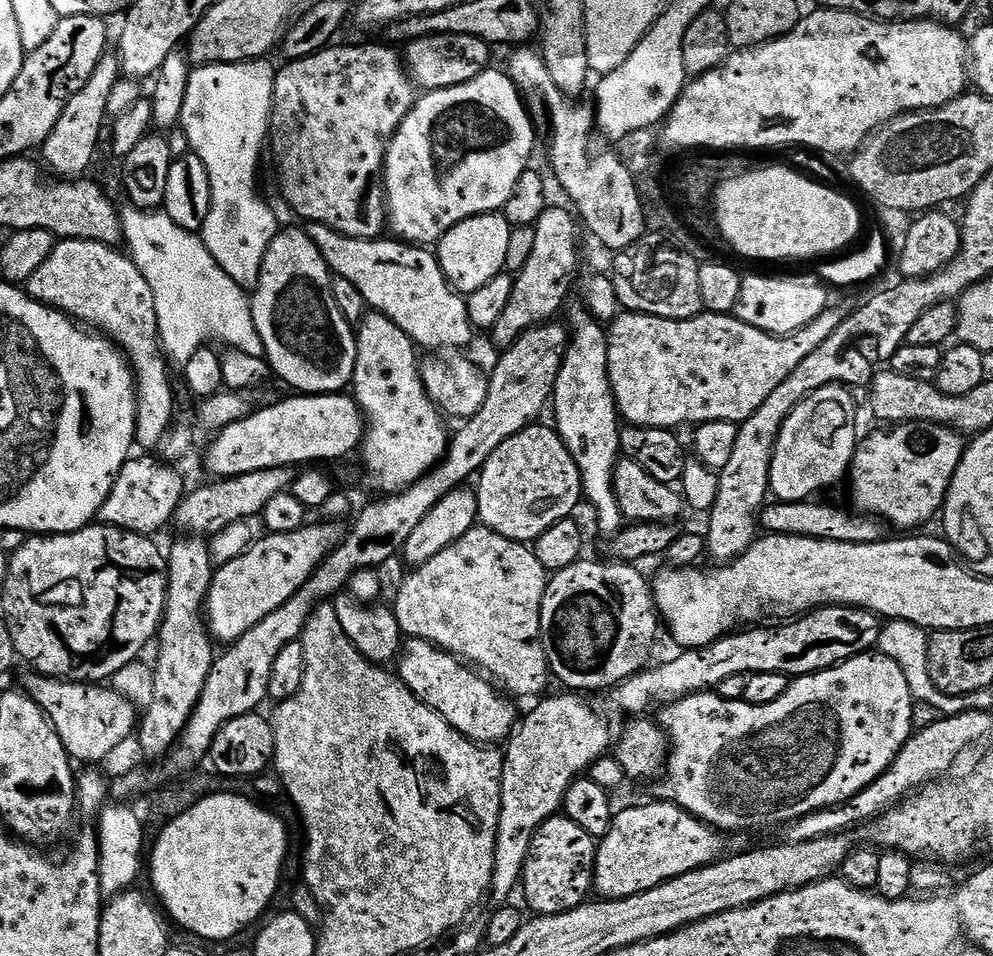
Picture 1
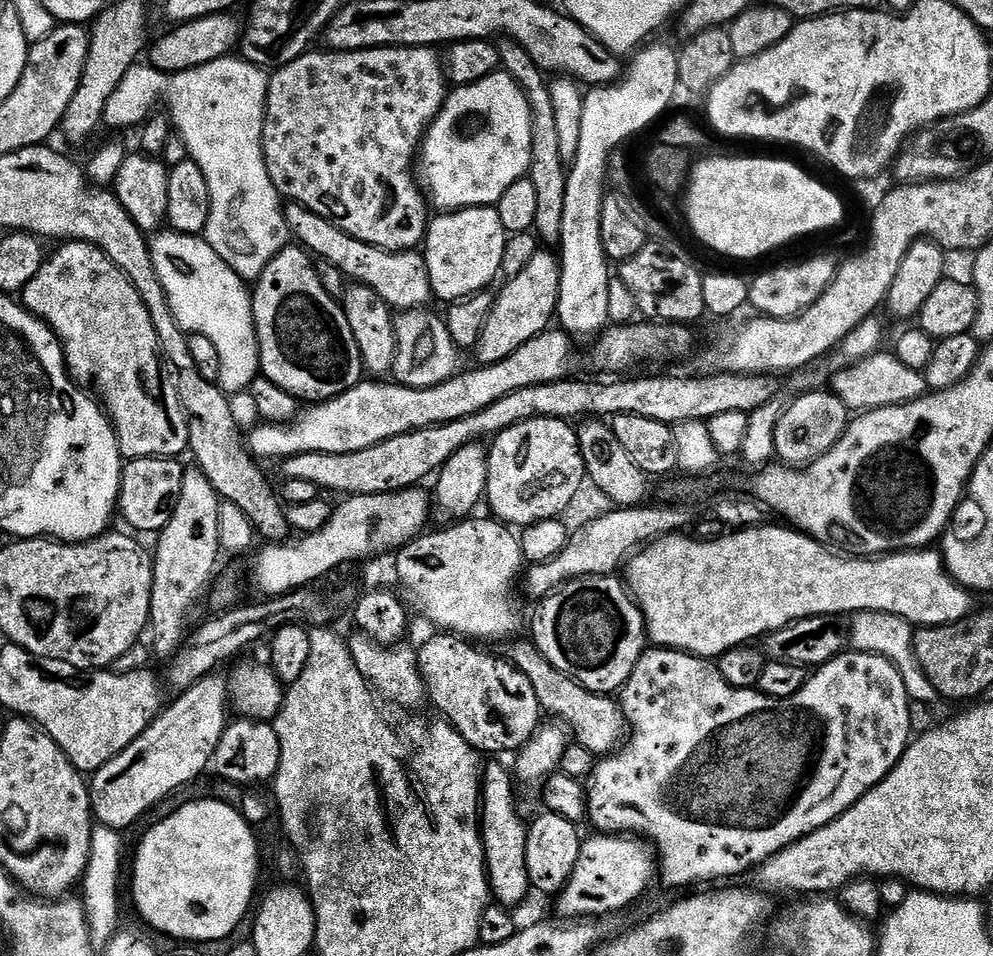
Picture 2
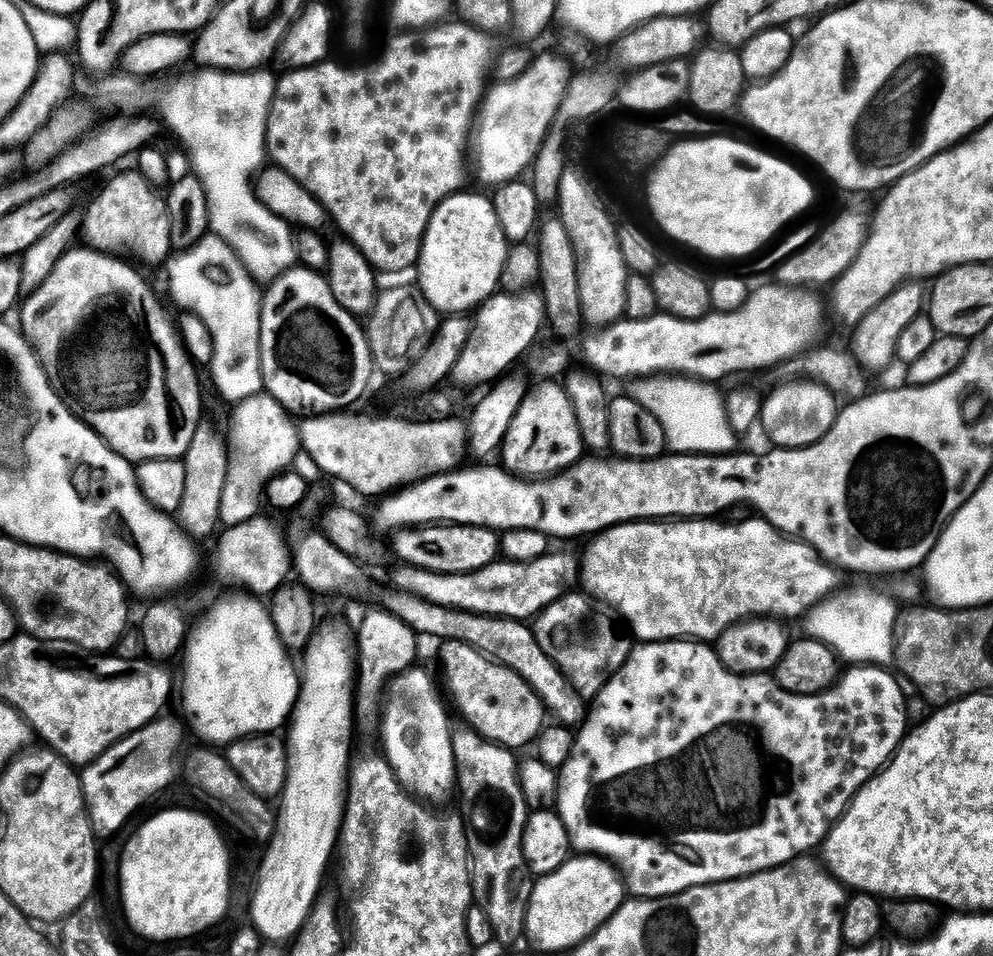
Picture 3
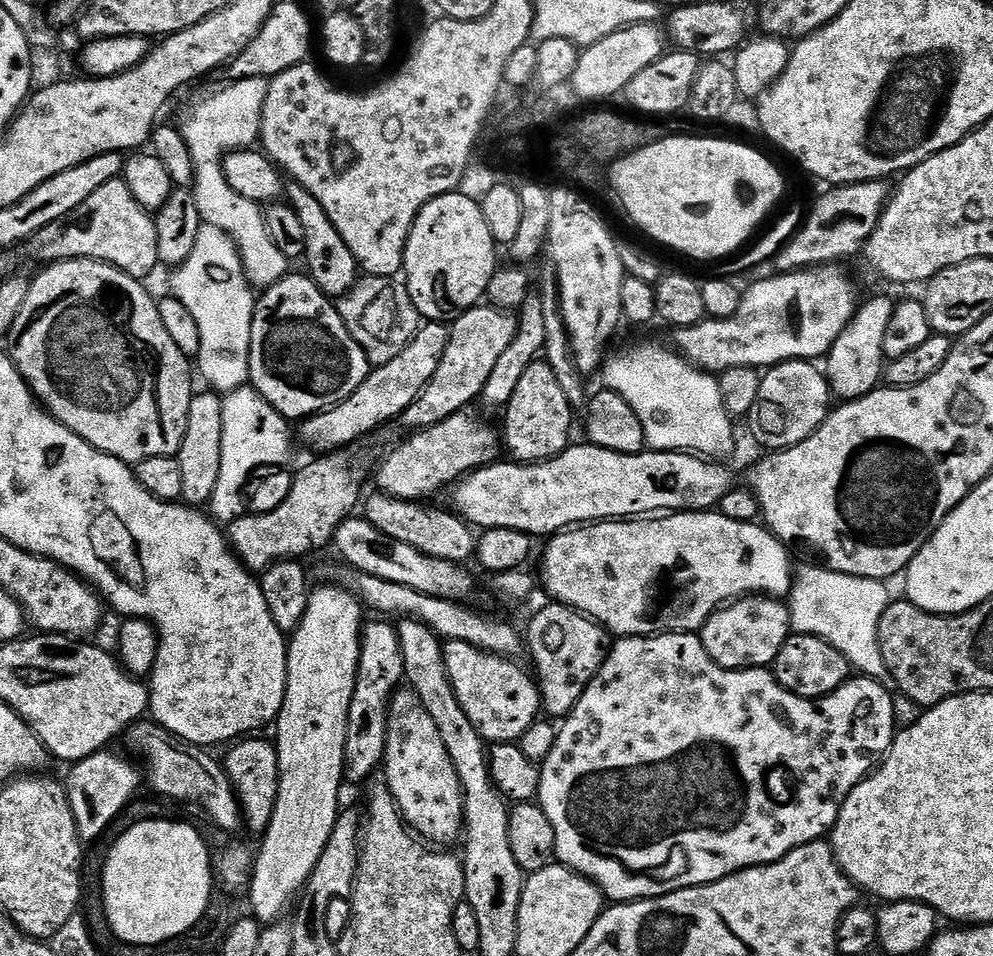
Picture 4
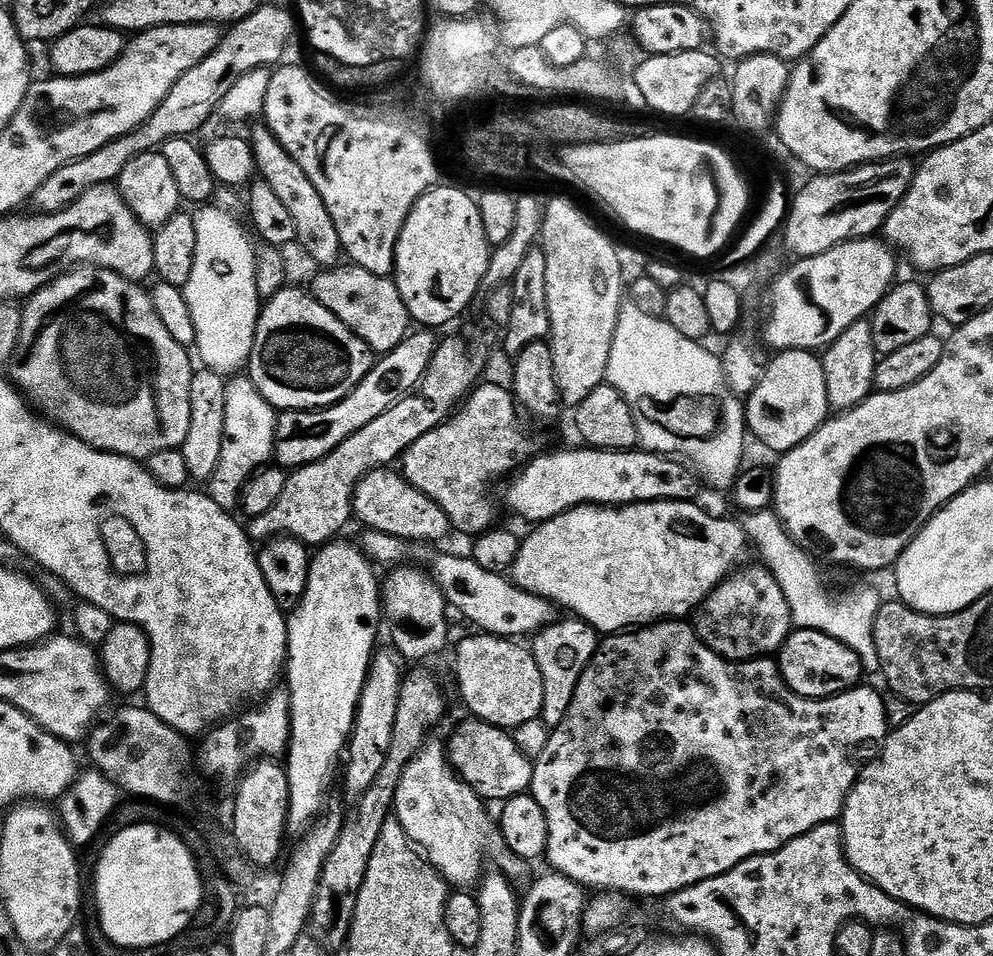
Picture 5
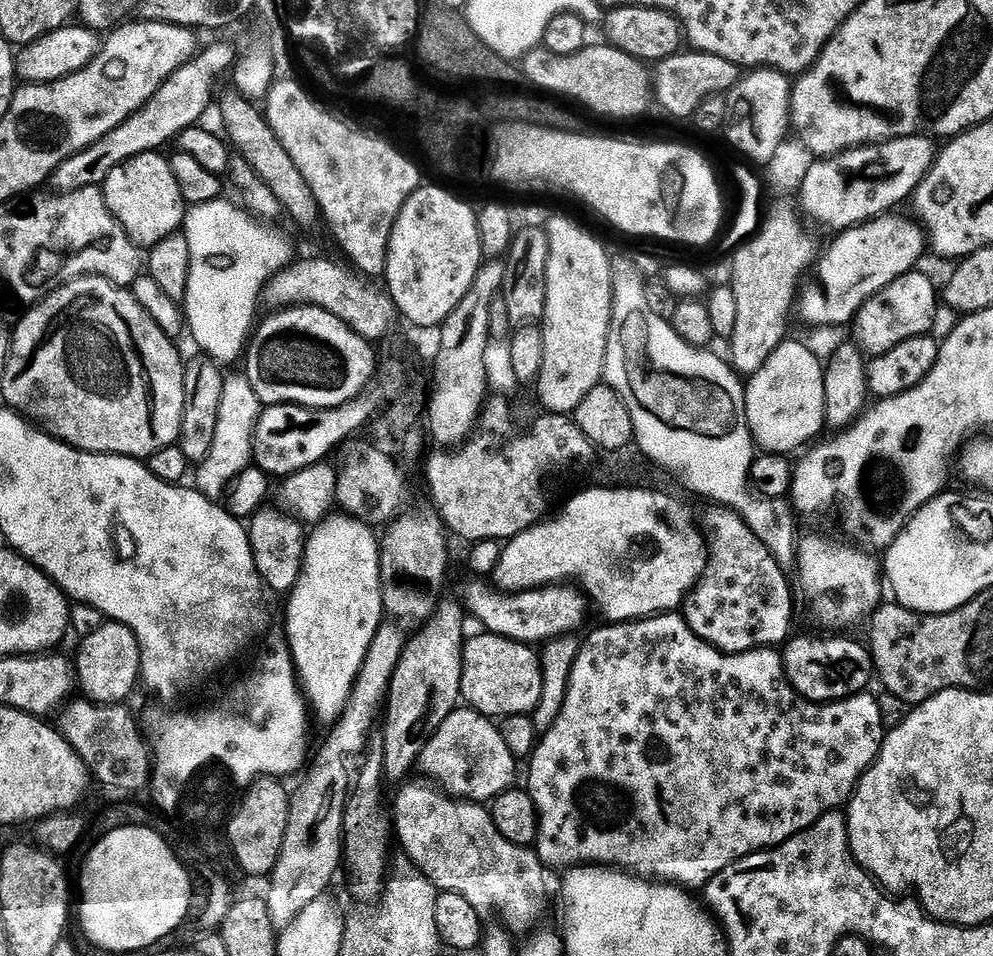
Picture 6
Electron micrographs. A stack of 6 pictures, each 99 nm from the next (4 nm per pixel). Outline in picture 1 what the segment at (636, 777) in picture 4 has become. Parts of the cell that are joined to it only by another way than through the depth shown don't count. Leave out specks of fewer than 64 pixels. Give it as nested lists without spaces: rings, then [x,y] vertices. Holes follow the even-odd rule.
[[[879,654],[855,656],[833,668],[815,672],[809,676],[795,677],[789,683],[786,694],[766,706],[747,704],[744,699],[727,700],[719,696],[716,690],[705,690],[684,696],[680,700],[665,703],[659,709],[659,727],[664,729],[668,738],[670,751],[666,761],[666,771],[663,773],[665,801],[685,808],[692,816],[697,816],[703,824],[708,824],[721,833],[728,832],[760,832],[763,828],[787,826],[794,820],[800,820],[811,812],[820,812],[823,808],[835,808],[848,801],[851,796],[857,796],[863,788],[870,786],[886,769],[892,765],[894,758],[902,750],[902,746],[912,735],[913,698],[910,686],[906,686],[906,674],[902,674],[898,662]]]

